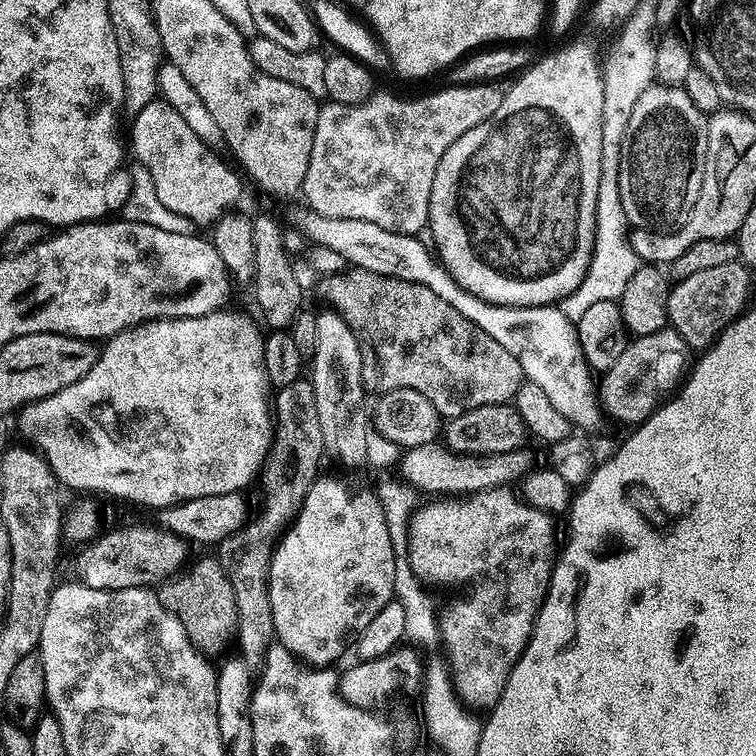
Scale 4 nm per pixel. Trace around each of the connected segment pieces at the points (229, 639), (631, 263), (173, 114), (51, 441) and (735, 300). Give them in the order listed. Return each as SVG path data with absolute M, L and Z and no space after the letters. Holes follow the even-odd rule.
M215 555L198 561L190 568L159 585L158 595L161 602L169 605L176 613L178 622L182 622L188 641L205 656L215 658L219 652L226 651L231 644L233 646L238 636L238 606L234 600L234 590L230 586L230 578L224 573L224 568Z
M600 174L596 199L596 245L592 247L592 261L578 290L574 290L569 296L559 301L558 307L564 311L566 318L575 322L582 318L582 314L586 314L587 308L598 302L619 301L622 290L626 290L626 282L634 278L641 264L630 243L630 225L626 218L626 210L622 210L618 178Z
M162 99L152 100L132 120L132 142L130 152L145 168L156 168L160 180L172 180L176 172L188 172L192 176L192 196L157 196L162 206L178 214L190 217L196 225L211 225L229 211L228 208L240 196L240 180L219 160L217 153L186 126L178 110Z
M219 310L215 312L206 313L205 316L200 317L182 317L180 319L156 319L147 320L143 324L133 324L132 327L124 329L122 332L117 332L115 336L111 337L99 349L96 361L93 364L93 368L85 374L80 380L74 382L70 386L66 386L61 392L54 393L53 396L46 397L44 400L34 401L32 404L26 404L23 408L19 409L18 416L24 420L24 427L21 428L22 433L24 429L28 428L23 435L28 435L32 432L27 439L30 440L32 437L36 436L35 440L31 443L35 445L37 449L42 453L45 460L48 462L49 468L51 468L53 474L56 475L57 481L61 485L64 484L68 488L78 488L82 492L105 492L108 496L117 496L120 500L129 500L132 504L145 504L148 508L156 508L156 510L163 510L166 508L171 508L174 504L181 501L186 501L196 498L204 498L207 495L220 495L220 494L230 494L231 492L241 492L245 491L245 485L250 483L252 479L259 477L261 475L262 469L267 461L268 454L272 450L272 439L274 437L274 408L270 403L270 396L267 396L267 392L270 392L270 385L268 383L268 375L264 369L264 341L265 337L256 330L256 324L248 316L243 316L240 312L226 312L227 310ZM109 404L112 408L125 408L128 412L136 412L136 416L132 416L128 420L128 424L132 428L136 428L136 432L124 432L120 437L112 436L108 440L108 432L104 428L92 428L91 420L96 416L96 408L104 408Z
M740 262L719 264L718 266L710 266L706 270L698 270L690 277L691 284L693 283L692 297L685 302L684 313L681 316L680 296L676 290L669 291L668 319L674 322L675 327L679 329L680 337L687 342L689 349L707 349L716 337L728 325L739 319L741 313L749 307L747 274L749 275L745 265Z

